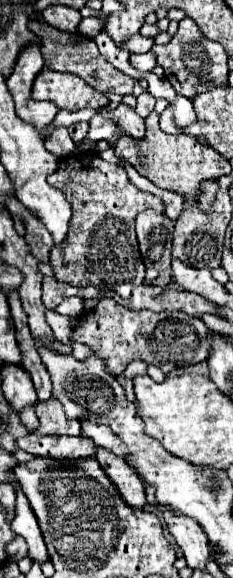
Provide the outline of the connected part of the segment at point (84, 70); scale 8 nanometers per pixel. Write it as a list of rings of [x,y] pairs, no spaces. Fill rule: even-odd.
[[[35,22],[35,26],[31,28],[31,32],[35,36],[41,38],[43,58],[45,58],[45,66],[49,70],[55,70],[55,72],[69,72],[69,74],[75,74],[79,76],[81,80],[85,80],[85,84],[93,86],[97,92],[101,94],[107,94],[107,92],[115,92],[119,96],[127,96],[127,94],[133,94],[133,84],[135,80],[131,76],[125,76],[123,72],[119,72],[117,68],[113,68],[99,52],[97,44],[85,36],[79,36],[79,34],[69,34],[67,32],[61,32],[52,26],[47,26],[45,22]]]

